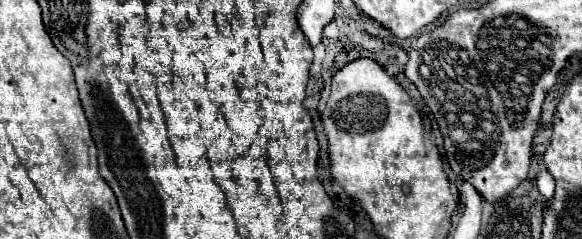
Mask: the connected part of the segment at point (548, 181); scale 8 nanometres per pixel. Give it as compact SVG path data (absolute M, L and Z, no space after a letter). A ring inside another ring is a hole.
M548 171L538 173L536 185L538 185L540 193L542 193L546 199L552 199L552 197L554 197L554 177L552 177Z

